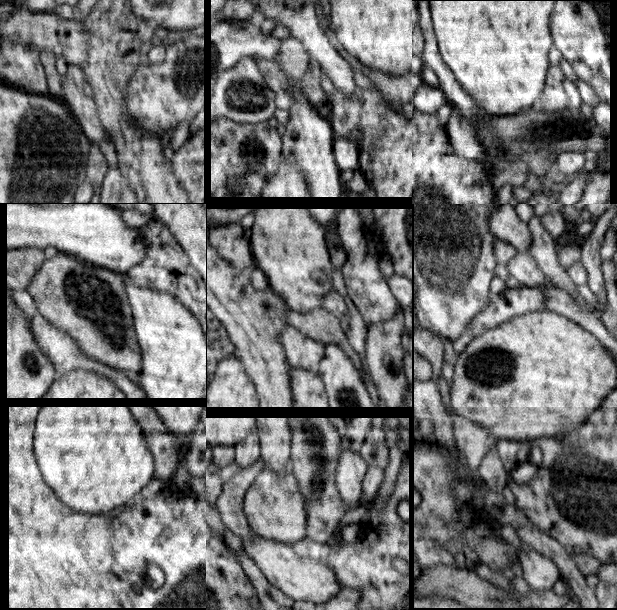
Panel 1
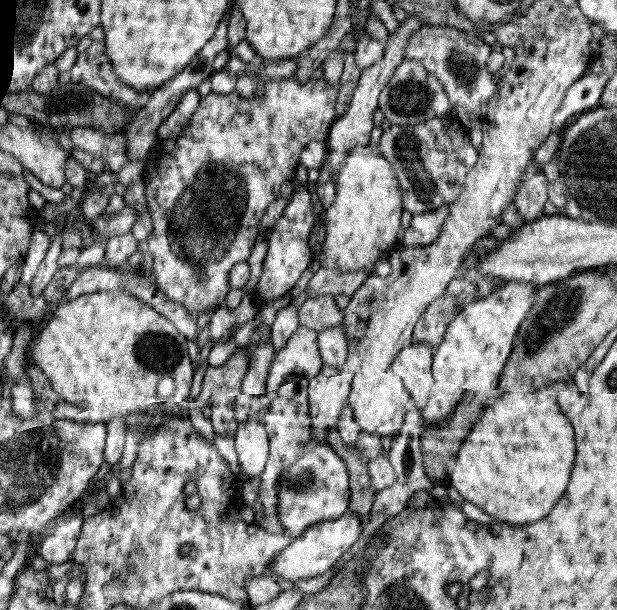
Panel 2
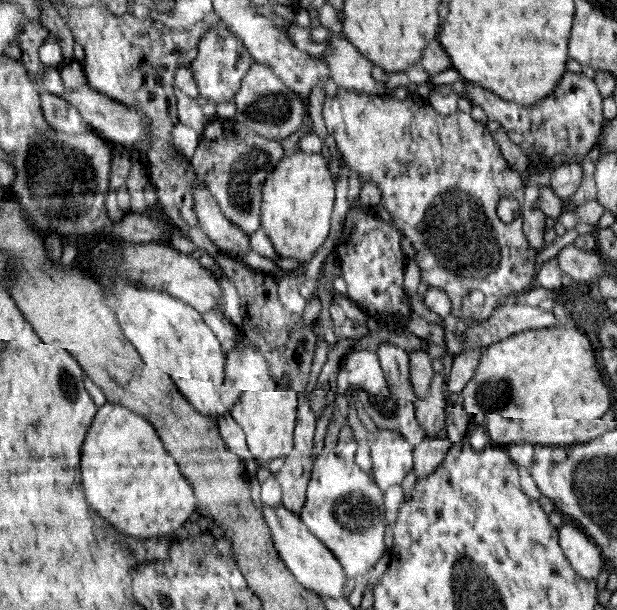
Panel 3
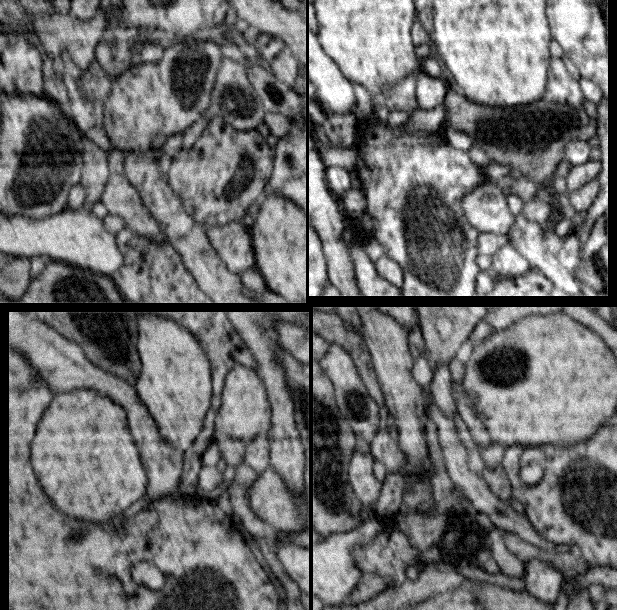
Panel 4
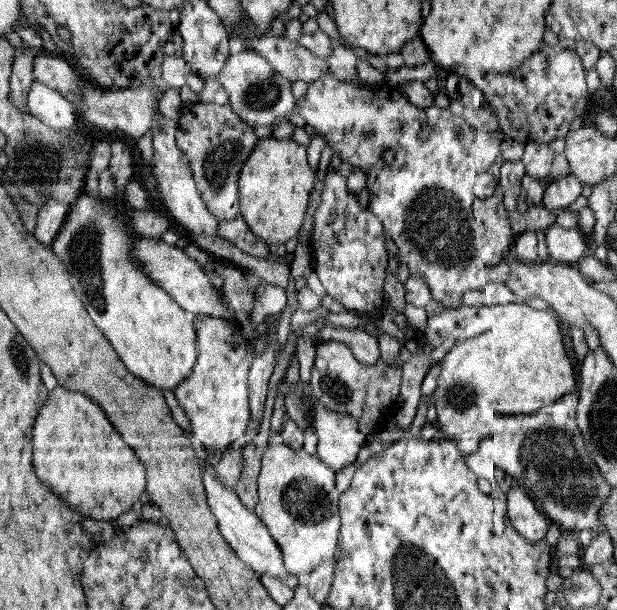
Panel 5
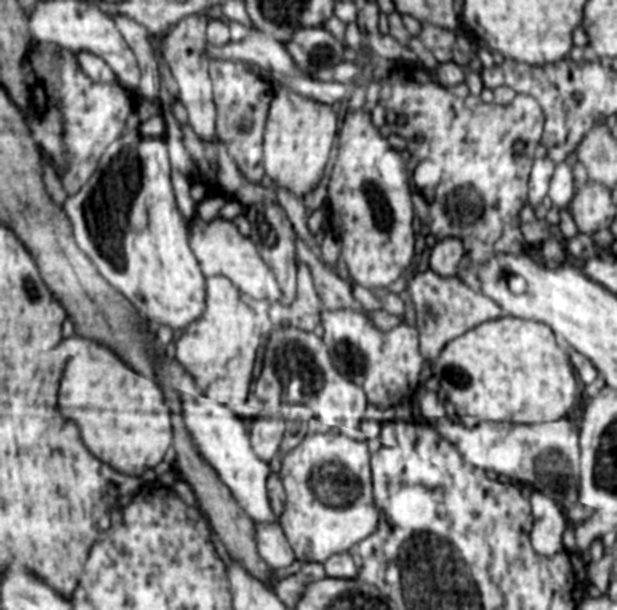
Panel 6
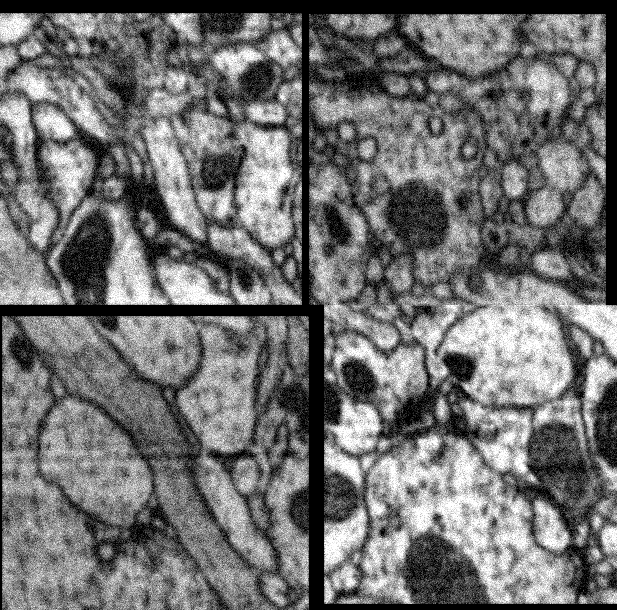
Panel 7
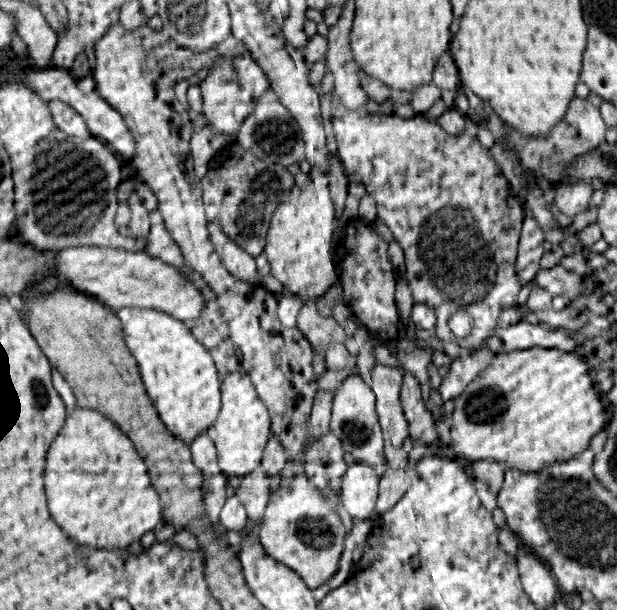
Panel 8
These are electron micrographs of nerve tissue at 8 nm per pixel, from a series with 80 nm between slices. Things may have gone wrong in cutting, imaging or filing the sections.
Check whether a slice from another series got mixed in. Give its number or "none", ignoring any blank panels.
none

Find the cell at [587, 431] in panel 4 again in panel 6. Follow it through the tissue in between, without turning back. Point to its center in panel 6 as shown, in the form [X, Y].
[509, 370]

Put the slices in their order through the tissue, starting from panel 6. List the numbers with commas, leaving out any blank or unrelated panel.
6, 7, 5, 3, 8, 2, 1, 4

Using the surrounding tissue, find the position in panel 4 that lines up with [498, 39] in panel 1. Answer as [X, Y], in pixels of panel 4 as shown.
[497, 30]

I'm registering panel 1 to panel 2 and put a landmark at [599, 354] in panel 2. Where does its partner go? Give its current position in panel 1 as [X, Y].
[45, 334]

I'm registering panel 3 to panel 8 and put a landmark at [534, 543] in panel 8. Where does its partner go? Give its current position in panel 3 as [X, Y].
[578, 526]

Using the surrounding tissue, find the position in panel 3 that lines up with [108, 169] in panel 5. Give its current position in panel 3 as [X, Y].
[127, 181]

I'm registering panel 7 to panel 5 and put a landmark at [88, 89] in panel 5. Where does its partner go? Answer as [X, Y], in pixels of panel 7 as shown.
[88, 100]

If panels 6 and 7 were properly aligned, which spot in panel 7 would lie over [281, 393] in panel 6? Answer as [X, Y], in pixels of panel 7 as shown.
[278, 431]

